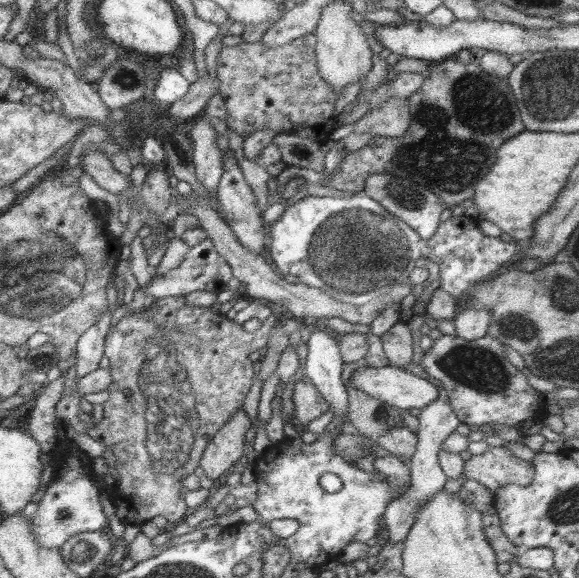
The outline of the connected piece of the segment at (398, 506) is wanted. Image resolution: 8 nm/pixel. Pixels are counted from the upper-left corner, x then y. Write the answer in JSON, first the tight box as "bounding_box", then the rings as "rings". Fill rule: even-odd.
{"bounding_box":[383,398,462,544],"rings":[[[439,398],[433,399],[433,402],[423,407],[417,417],[419,421],[419,430],[416,432],[418,443],[415,454],[411,456],[411,463],[409,463],[408,468],[410,488],[402,498],[394,499],[390,502],[383,517],[389,531],[390,543],[393,544],[406,540],[411,528],[416,524],[421,508],[424,508],[438,493],[444,490],[448,479],[442,472],[438,454],[442,449],[443,441],[453,431],[456,431],[457,426],[462,423],[453,412],[451,403]]]}

